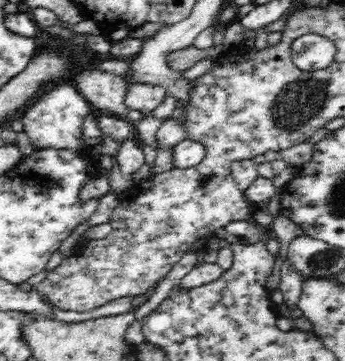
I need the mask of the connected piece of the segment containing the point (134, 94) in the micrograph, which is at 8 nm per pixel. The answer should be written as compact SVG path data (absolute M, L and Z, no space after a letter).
M133 81L127 84L126 103L131 110L143 113L155 110L160 103L167 99L168 90L163 85Z

